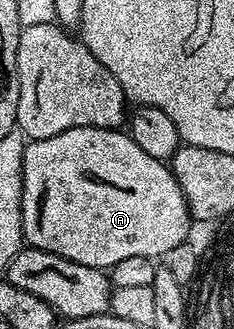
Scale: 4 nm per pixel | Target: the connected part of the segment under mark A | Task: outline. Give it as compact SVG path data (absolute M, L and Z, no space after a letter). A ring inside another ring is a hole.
M81 127L80 129L68 129L56 137L47 139L29 140L24 149L22 161L22 238L27 244L36 249L44 249L48 253L56 253L60 257L68 257L68 261L76 261L80 265L88 265L99 269L109 269L116 265L116 261L124 261L124 257L164 257L176 245L187 242L186 226L191 226L190 211L186 208L186 198L176 181L174 172L163 160L156 157L148 157L136 141L130 139L125 130L100 129L99 127Z

